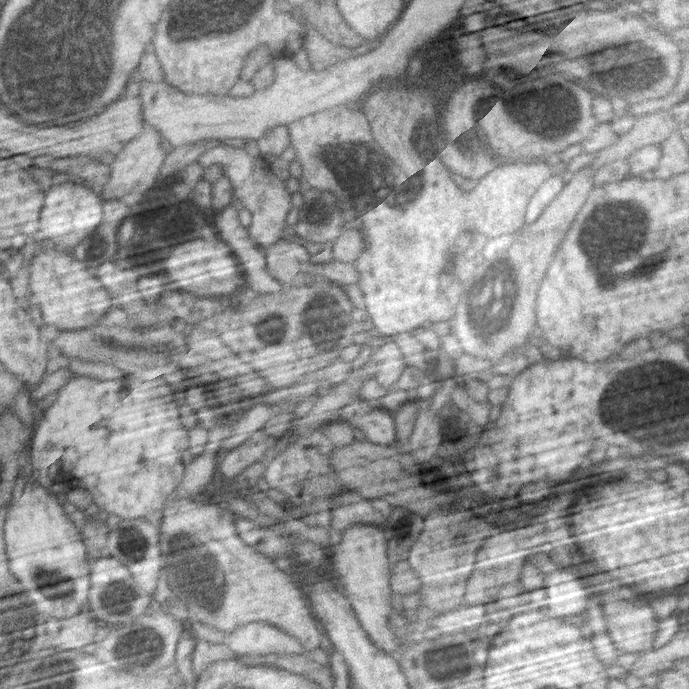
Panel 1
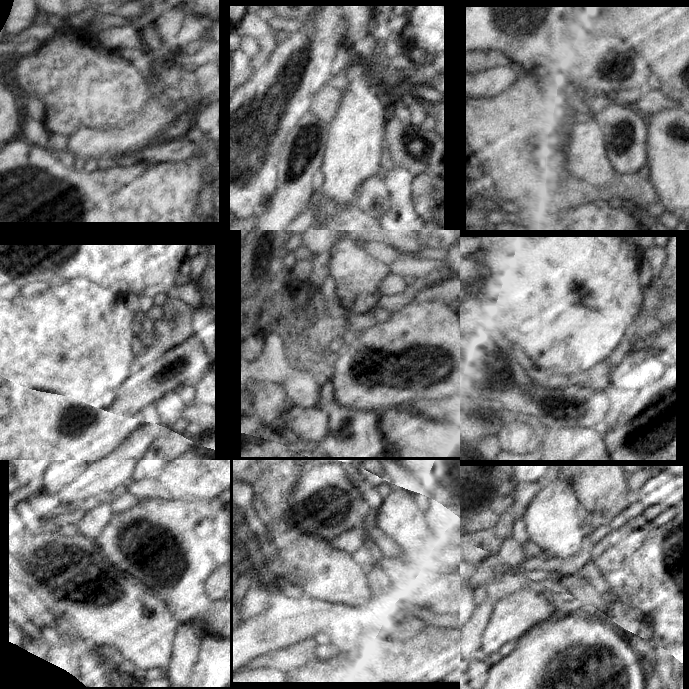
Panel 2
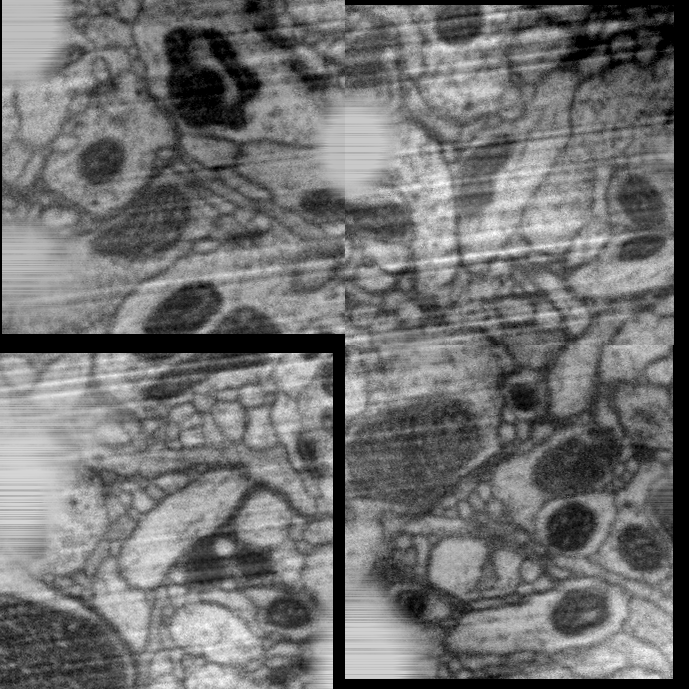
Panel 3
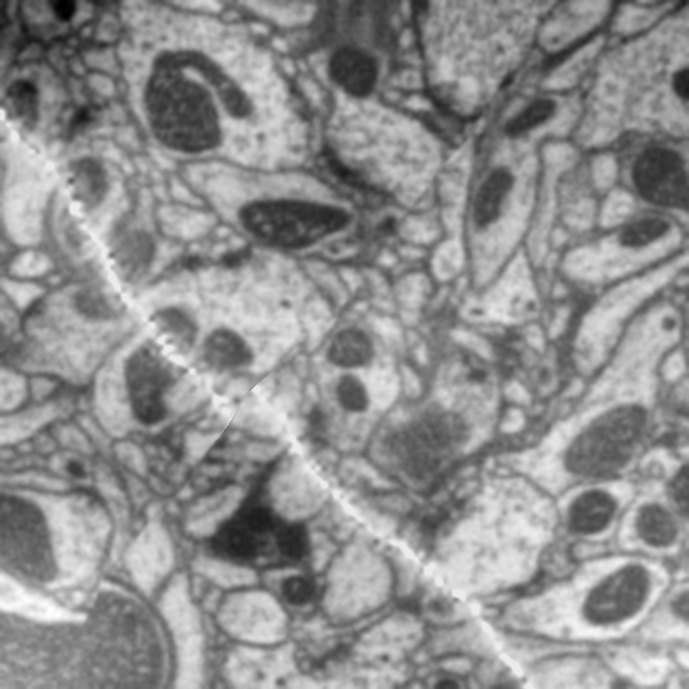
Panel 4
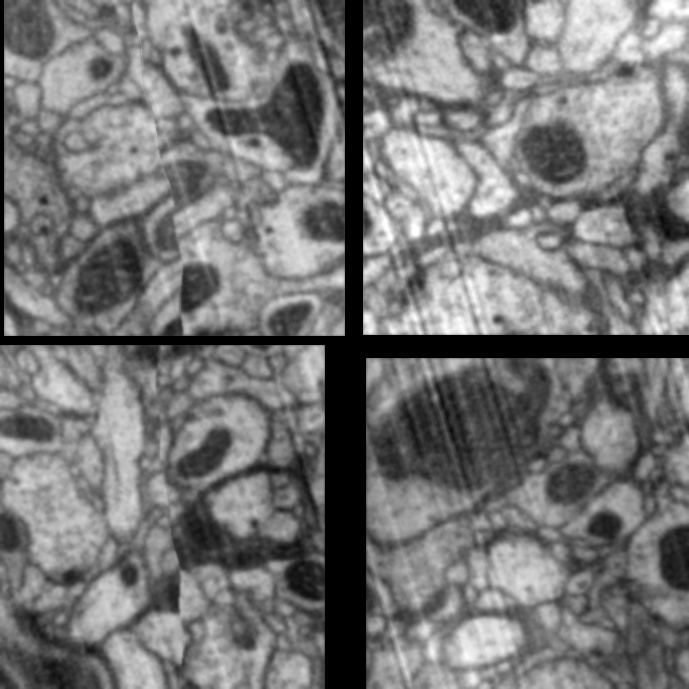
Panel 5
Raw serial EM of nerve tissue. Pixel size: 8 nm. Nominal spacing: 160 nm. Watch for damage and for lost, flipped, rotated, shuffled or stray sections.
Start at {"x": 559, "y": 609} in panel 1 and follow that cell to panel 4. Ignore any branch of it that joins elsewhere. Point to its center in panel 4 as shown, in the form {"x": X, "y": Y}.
{"x": 580, "y": 63}

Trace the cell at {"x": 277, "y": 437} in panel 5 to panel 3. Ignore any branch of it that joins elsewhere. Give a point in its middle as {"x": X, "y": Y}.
{"x": 259, "y": 434}

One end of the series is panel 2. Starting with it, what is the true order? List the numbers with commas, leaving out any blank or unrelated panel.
2, 1, 4, 3, 5

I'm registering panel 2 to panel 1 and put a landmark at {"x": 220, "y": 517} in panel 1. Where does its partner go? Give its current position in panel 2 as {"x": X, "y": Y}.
{"x": 502, "y": 200}

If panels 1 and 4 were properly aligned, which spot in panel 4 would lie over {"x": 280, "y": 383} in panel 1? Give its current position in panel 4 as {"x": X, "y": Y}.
{"x": 410, "y": 389}

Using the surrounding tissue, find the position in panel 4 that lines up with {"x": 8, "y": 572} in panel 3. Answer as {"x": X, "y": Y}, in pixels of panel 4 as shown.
{"x": 16, "y": 588}

